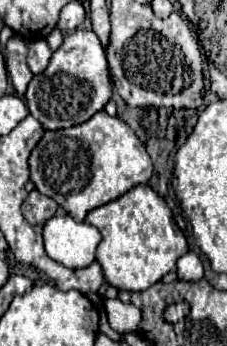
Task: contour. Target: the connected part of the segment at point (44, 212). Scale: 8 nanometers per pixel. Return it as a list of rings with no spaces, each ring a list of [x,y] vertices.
[[[36,189],[28,195],[28,199],[26,199],[24,205],[22,205],[24,217],[26,217],[30,223],[34,223],[34,225],[46,223],[46,219],[54,217],[56,209],[58,209],[58,203],[56,203],[54,199],[50,199],[50,197],[38,193]]]

